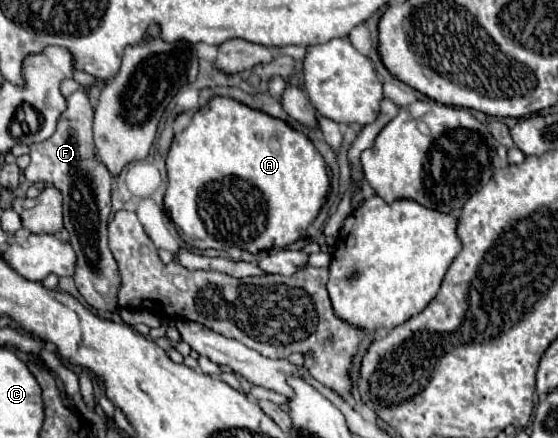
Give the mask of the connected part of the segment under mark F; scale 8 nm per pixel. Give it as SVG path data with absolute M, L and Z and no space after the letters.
M76 90L66 98L66 104L68 108L62 112L56 132L48 140L30 146L30 166L24 170L24 176L28 182L44 182L60 190L64 198L64 228L70 232L70 244L78 252L74 276L76 288L92 308L114 312L114 308L118 308L120 274L106 238L112 174L96 158L96 146L92 138L94 108L90 104L88 92Z

